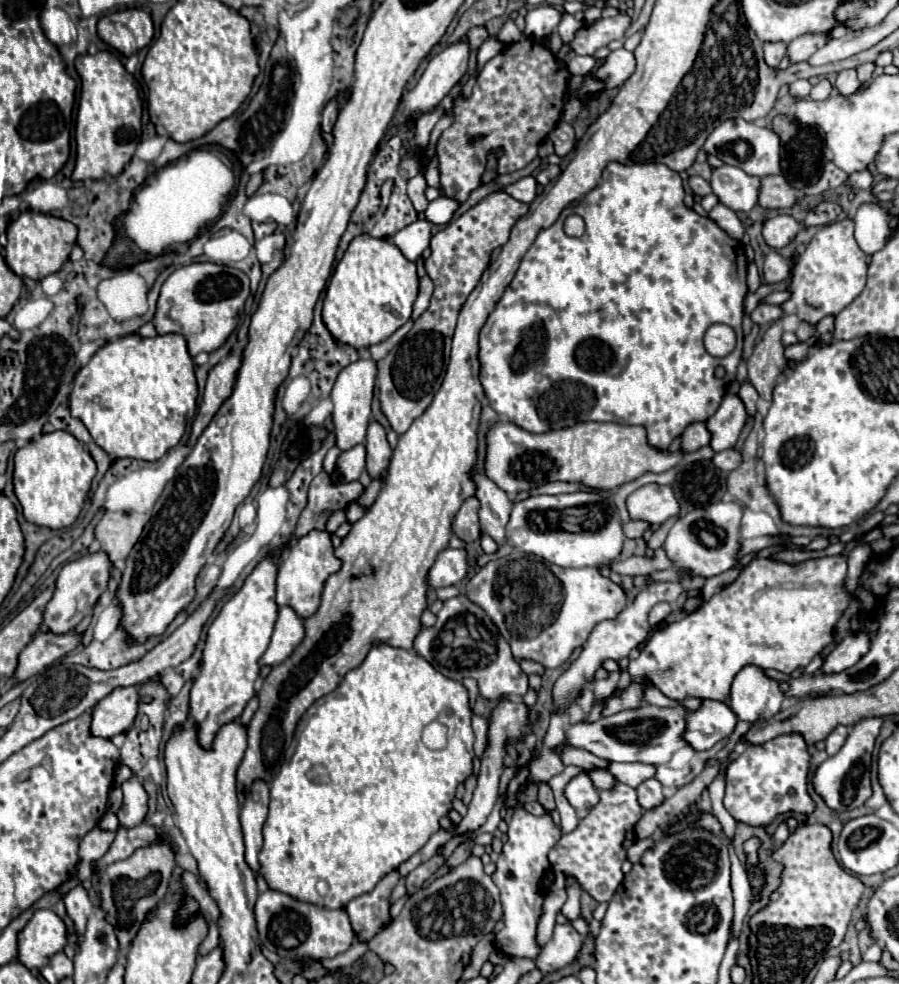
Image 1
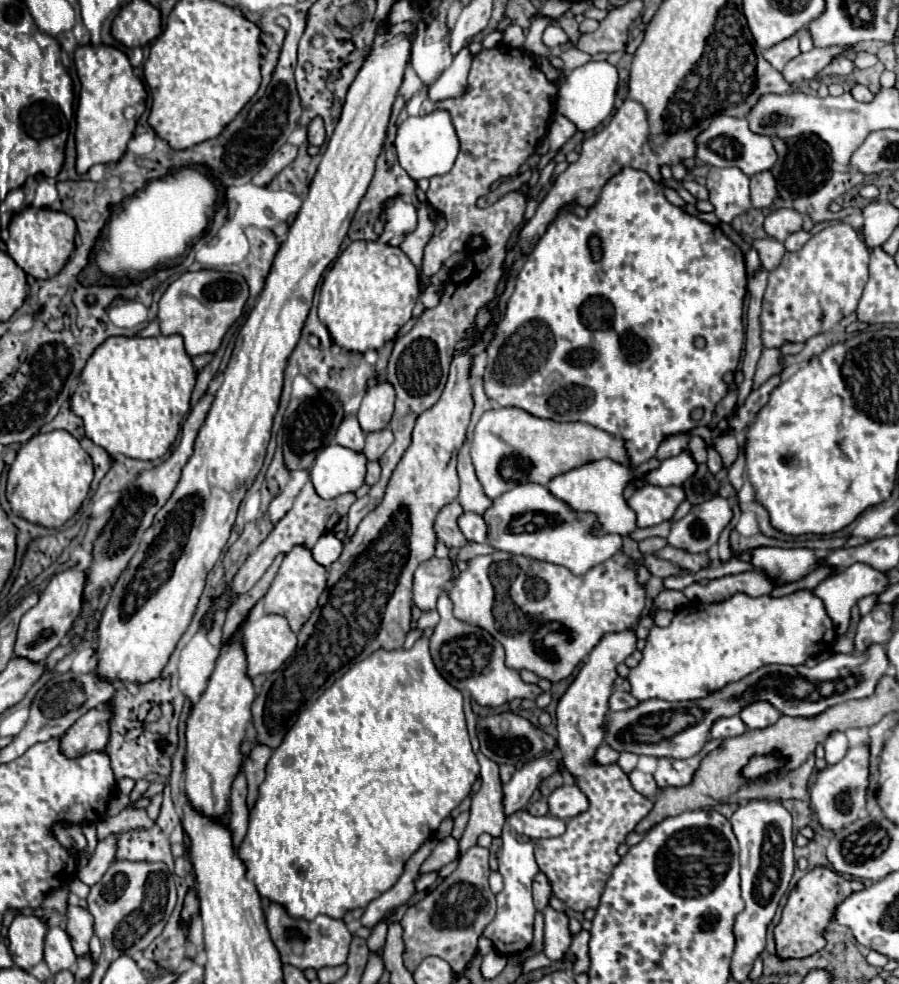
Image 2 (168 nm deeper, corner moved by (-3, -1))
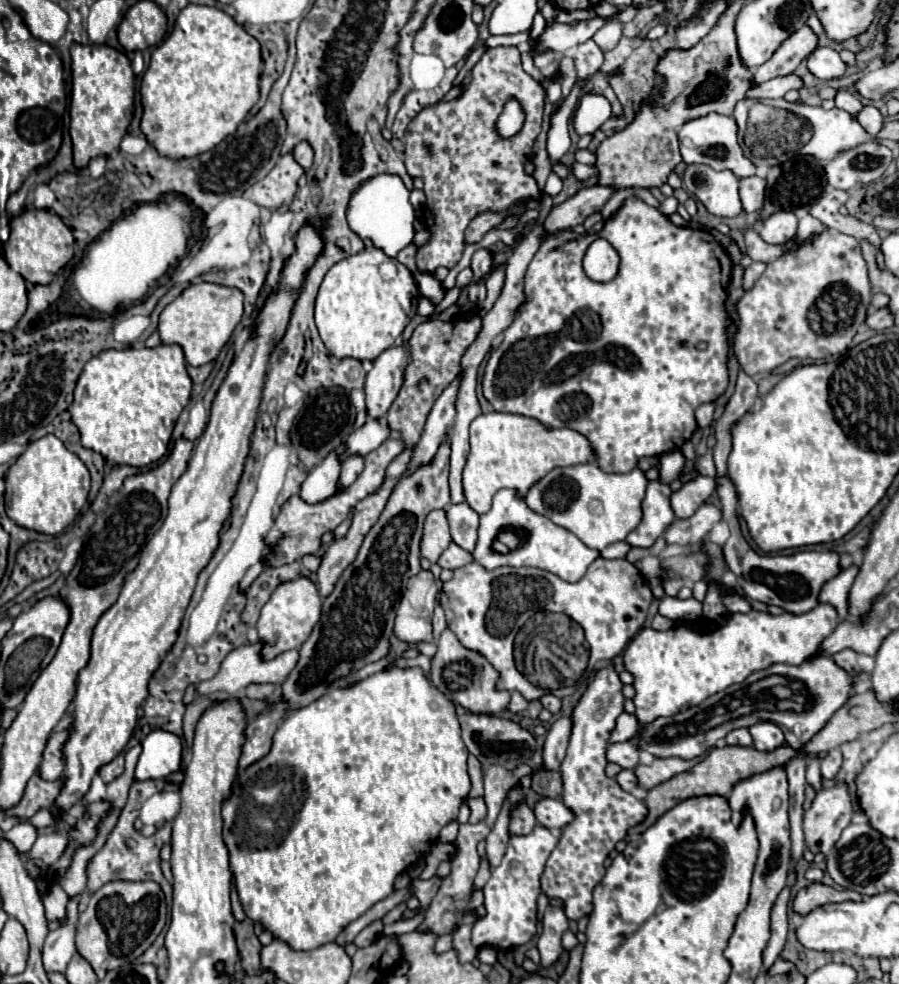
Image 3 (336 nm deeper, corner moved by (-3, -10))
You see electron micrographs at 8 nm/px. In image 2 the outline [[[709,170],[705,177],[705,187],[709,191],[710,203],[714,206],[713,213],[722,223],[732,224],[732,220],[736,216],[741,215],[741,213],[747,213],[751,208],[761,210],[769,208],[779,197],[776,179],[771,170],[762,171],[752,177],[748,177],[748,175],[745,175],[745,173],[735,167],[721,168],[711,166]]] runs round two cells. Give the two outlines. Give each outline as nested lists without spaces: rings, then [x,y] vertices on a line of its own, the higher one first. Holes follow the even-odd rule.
[[[711,166],[709,170],[705,177],[705,187],[709,191],[710,203],[714,206],[713,213],[722,223],[732,224],[732,220],[736,216],[741,215],[741,213],[745,214],[753,208],[750,195],[750,177],[735,167],[721,168]]]
[[[771,170],[750,177],[750,195],[753,208],[763,210],[771,207],[779,197],[776,179]]]

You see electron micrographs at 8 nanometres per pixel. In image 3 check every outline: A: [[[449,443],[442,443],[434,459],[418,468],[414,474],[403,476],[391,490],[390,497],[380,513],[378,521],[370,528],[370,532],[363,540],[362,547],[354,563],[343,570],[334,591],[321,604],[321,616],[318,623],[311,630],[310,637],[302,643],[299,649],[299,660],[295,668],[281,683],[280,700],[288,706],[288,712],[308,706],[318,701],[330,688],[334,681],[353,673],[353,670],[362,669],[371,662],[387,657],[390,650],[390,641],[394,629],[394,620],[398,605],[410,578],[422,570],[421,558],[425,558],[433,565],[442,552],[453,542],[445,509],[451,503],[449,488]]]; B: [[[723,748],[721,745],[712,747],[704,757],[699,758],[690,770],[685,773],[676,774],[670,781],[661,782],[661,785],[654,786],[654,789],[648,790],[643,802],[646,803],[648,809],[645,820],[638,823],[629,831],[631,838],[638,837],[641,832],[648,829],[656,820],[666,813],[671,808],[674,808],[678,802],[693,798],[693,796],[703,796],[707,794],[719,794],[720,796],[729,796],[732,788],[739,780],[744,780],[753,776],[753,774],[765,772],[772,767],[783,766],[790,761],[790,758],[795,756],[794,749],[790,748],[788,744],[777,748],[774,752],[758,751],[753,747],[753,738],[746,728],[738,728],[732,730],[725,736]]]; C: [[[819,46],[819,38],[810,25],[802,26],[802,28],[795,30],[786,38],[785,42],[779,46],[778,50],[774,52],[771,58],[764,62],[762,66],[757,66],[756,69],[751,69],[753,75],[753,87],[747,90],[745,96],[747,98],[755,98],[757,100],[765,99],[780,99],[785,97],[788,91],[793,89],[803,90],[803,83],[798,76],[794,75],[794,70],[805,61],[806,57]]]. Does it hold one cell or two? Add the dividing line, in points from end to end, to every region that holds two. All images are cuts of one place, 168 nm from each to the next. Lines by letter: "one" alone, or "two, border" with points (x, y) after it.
A: two, border (444, 509), (432, 509), (425, 516), (419, 541), (419, 554), (421, 557)
B: two, border (724, 744), (738, 745), (752, 747)
C: two, border (793, 73), (771, 77), (753, 85)

